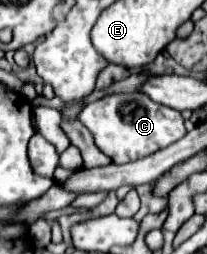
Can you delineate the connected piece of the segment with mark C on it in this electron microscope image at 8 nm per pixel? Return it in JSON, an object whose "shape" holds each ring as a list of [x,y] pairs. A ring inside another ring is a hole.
{"shape":[[[141,91],[113,93],[113,95],[105,95],[99,101],[87,103],[79,113],[79,121],[91,131],[95,145],[111,159],[111,163],[117,165],[153,155],[155,151],[165,149],[171,143],[179,141],[187,133],[179,111],[151,101]]]}

